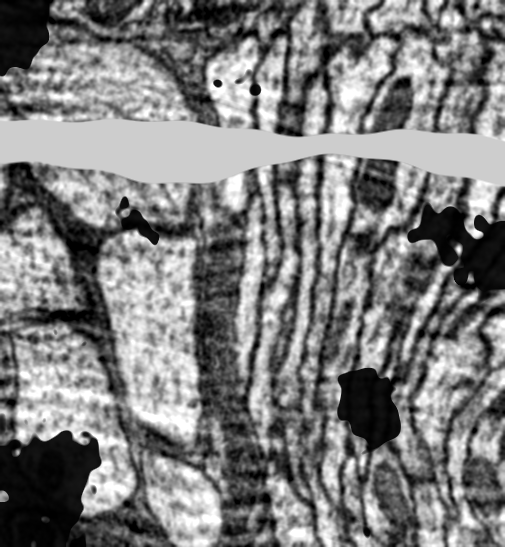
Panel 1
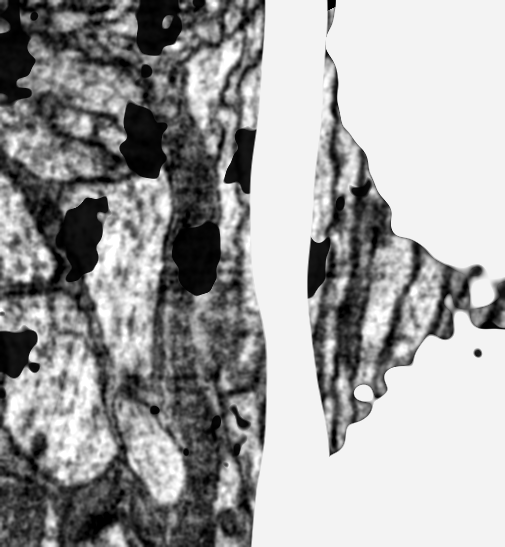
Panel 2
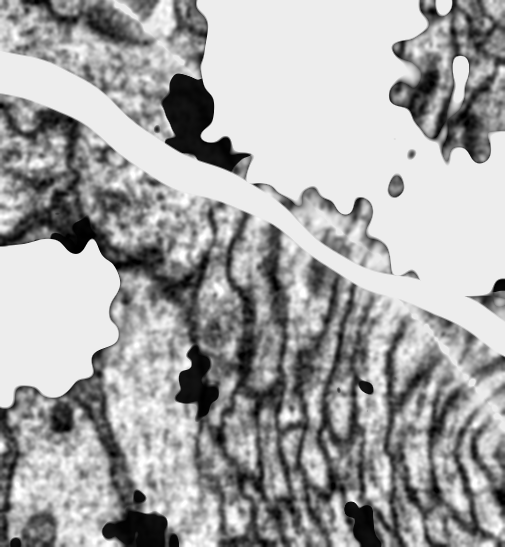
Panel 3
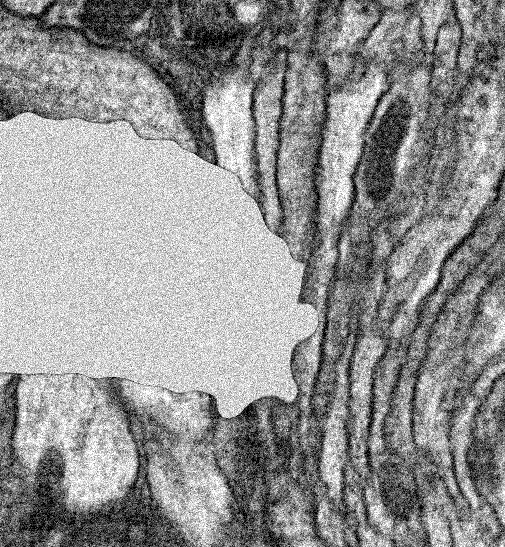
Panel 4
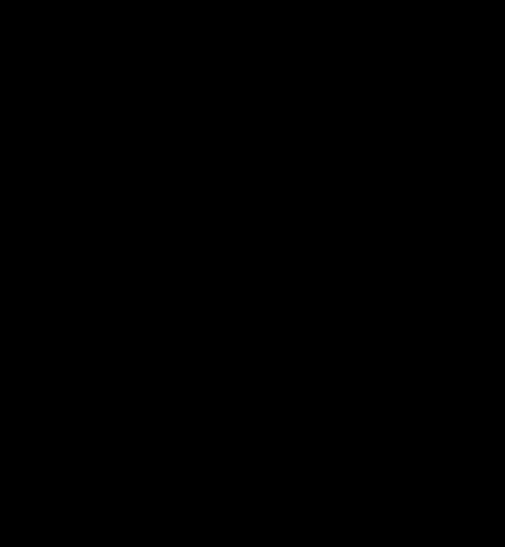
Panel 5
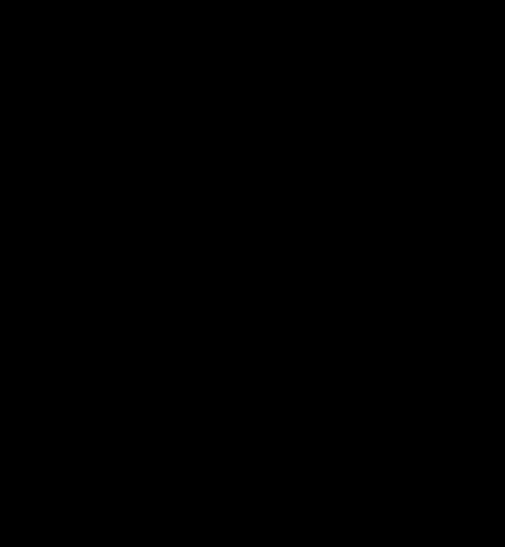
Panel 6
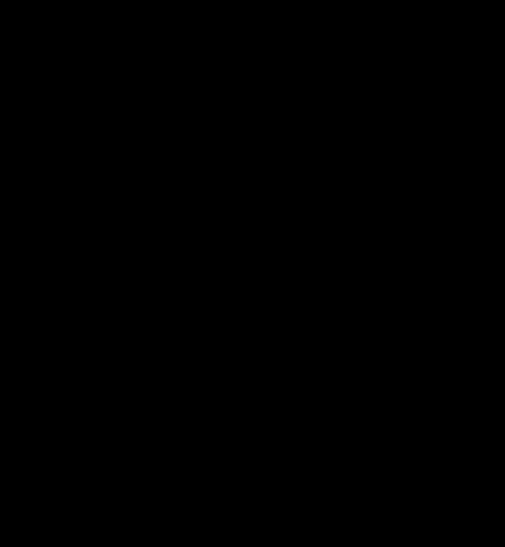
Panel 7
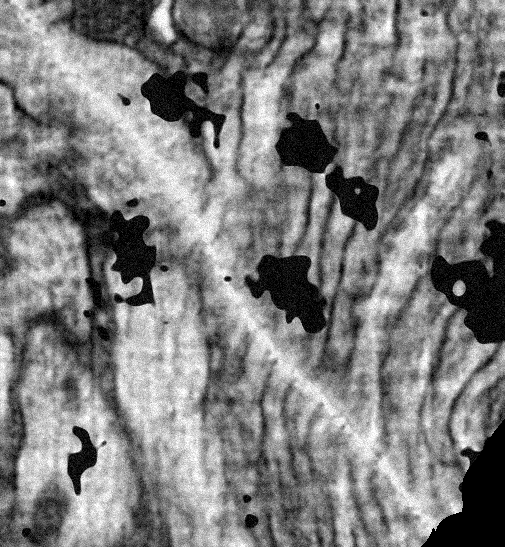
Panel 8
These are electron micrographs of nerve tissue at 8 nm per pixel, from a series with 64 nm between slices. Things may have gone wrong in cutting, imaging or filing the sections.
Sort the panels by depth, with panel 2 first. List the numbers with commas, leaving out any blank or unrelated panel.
2, 1, 4, 8, 3

